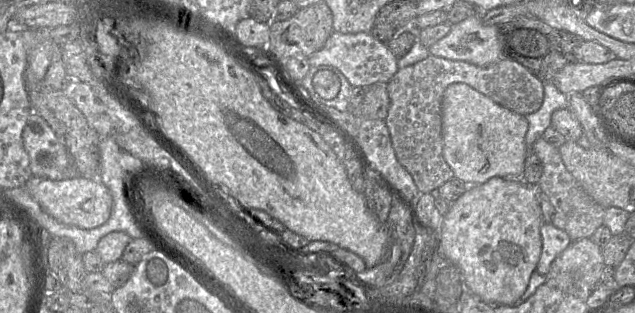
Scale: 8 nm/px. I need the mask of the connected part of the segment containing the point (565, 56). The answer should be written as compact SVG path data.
M519 17L499 26L499 40L506 58L523 65L542 81L551 81L566 64L574 62L574 49L582 39L555 29L535 17Z

